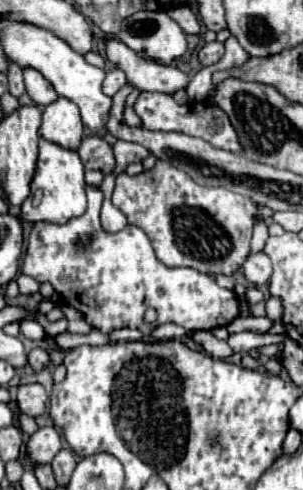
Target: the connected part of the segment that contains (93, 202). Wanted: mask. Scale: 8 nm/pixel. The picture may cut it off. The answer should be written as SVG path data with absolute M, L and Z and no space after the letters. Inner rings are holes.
M88 185L86 195L88 211L84 215L74 217L64 225L46 221L34 223L22 263L24 275L38 283L52 283L54 291L102 333L130 327L150 335L152 329L164 323L176 323L188 331L210 331L228 325L238 317L240 305L234 291L218 287L210 277L196 269L170 269L162 265L154 255L150 239L138 227L124 227L118 233L102 231L102 191ZM146 307L154 307L158 311L158 319L152 325L144 323Z

